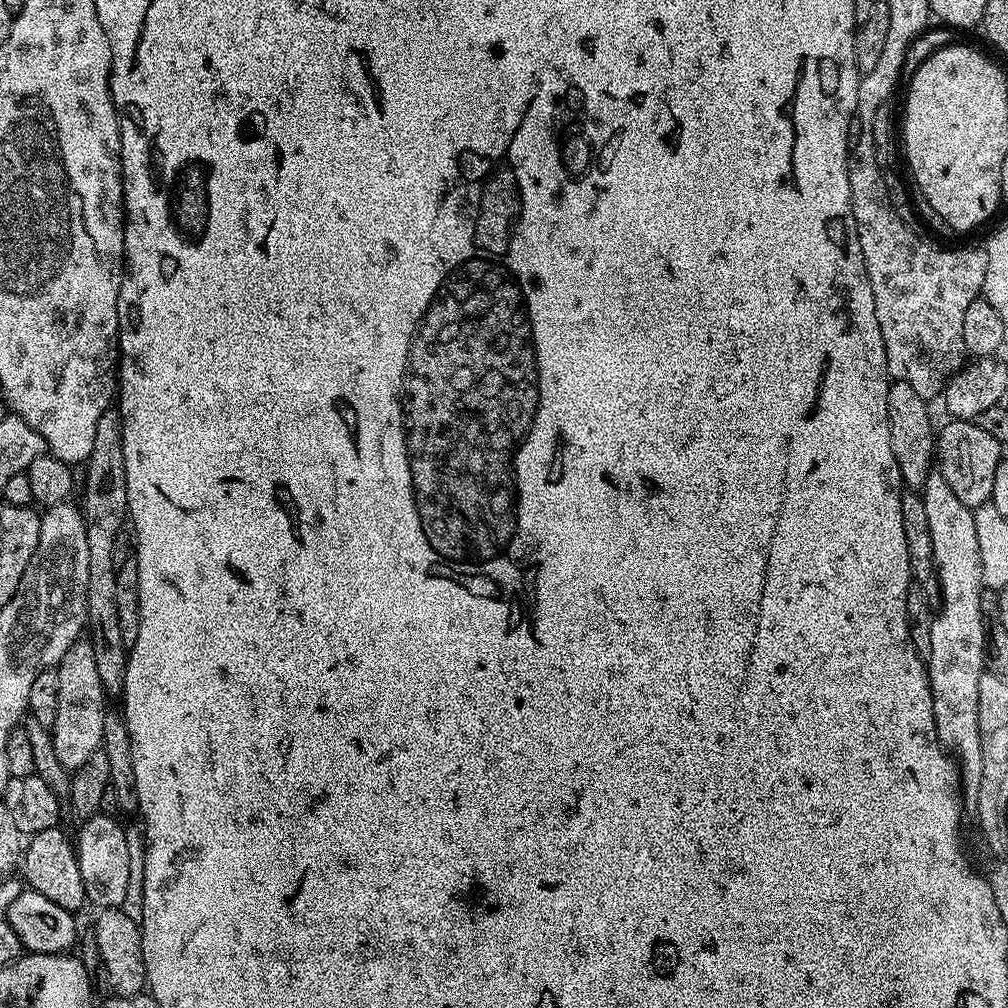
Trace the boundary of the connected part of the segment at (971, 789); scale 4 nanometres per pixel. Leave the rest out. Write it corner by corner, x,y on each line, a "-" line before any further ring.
934,470
926,478
922,495
927,525
930,526
932,564
936,567
938,601
940,600
940,609
937,612
935,609
930,620
930,650
926,654
936,739
954,757
958,765
958,780
962,785
963,799
972,802
978,794
978,782
982,782
982,738
978,730
978,678
982,678
986,671
986,614
980,605
980,595
985,588
982,582
982,554
978,550
978,530
974,526
973,509
958,502
954,490
950,490
946,478
942,478
939,471

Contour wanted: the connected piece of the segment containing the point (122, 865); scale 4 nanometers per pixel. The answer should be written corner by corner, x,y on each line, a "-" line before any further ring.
97,814
90,819
83,821
79,826
80,833
74,836
74,847
76,849
76,857
78,858
78,870
82,870
82,886
84,887
84,898
89,905
93,904
93,909
99,910
102,908
118,908
123,905
124,899
126,898
126,882
130,882
130,857
126,854
126,834
124,833
125,825
123,823
119,824
116,821
117,817
112,814

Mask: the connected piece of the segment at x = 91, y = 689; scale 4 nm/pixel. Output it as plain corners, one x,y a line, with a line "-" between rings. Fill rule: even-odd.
81,638
62,654
55,669
58,678
58,714
54,714
51,726
52,745
58,762
69,770
74,770
90,758
90,754
101,751
102,726
106,711
106,693
94,667
94,650
87,639

